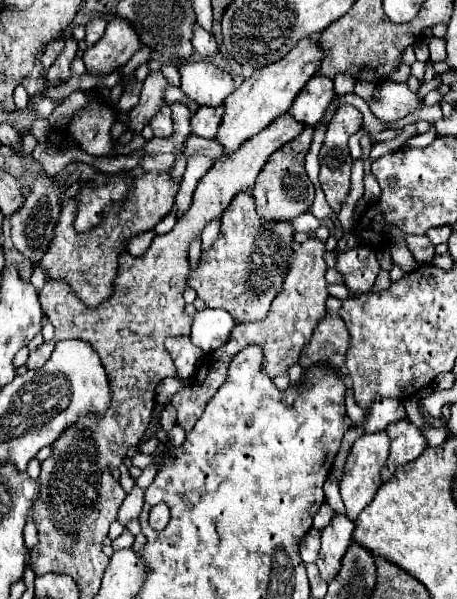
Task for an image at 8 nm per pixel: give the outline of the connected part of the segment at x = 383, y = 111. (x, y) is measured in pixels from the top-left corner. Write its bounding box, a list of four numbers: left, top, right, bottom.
[368,81,424,123]

